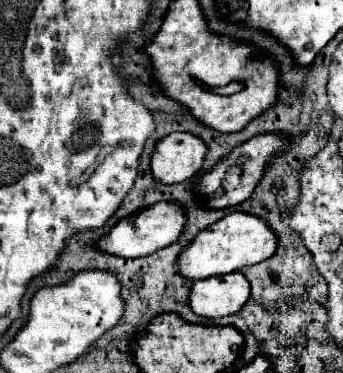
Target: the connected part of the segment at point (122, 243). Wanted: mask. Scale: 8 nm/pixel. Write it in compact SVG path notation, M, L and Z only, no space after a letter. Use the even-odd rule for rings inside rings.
M158 202L118 222L102 240L98 240L96 246L104 252L110 252L122 258L142 258L174 244L182 236L184 226L186 226L186 212L182 210L182 206L178 206L178 202Z

